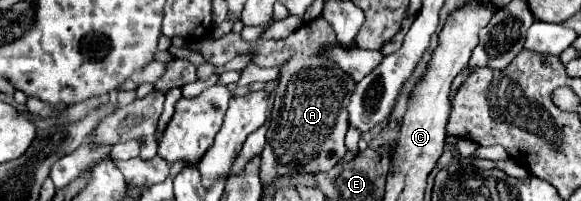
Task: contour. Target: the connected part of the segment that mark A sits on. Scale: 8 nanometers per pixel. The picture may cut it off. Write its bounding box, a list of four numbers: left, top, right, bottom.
[188,17,356,185]

